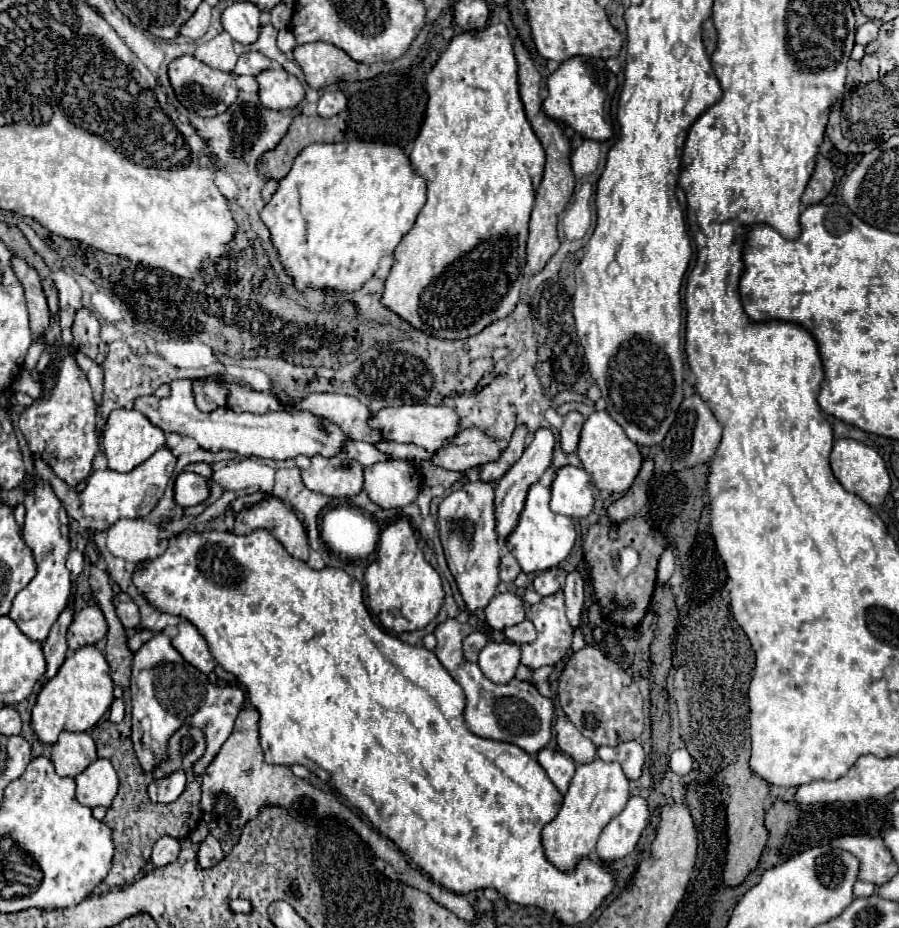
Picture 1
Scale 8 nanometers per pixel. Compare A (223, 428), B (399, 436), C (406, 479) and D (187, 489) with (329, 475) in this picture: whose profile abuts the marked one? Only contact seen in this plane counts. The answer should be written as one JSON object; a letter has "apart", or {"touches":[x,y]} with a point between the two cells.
{"A":{"touches":[327,457]},"B":"apart","C":{"touches":[362,478]},"D":"apart"}

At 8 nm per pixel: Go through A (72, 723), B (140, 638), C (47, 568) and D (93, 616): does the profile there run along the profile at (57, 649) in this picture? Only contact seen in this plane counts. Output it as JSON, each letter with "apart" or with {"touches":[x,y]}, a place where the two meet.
{"A":{"touches":[57,671]},"B":"apart","C":{"touches":[55,621]},"D":{"touches":[66,631]}}

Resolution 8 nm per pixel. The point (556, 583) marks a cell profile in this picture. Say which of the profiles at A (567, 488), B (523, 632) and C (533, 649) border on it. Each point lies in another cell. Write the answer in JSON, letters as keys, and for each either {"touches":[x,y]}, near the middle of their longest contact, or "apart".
{"A":"apart","B":"apart","C":{"touches":[553,593]}}

